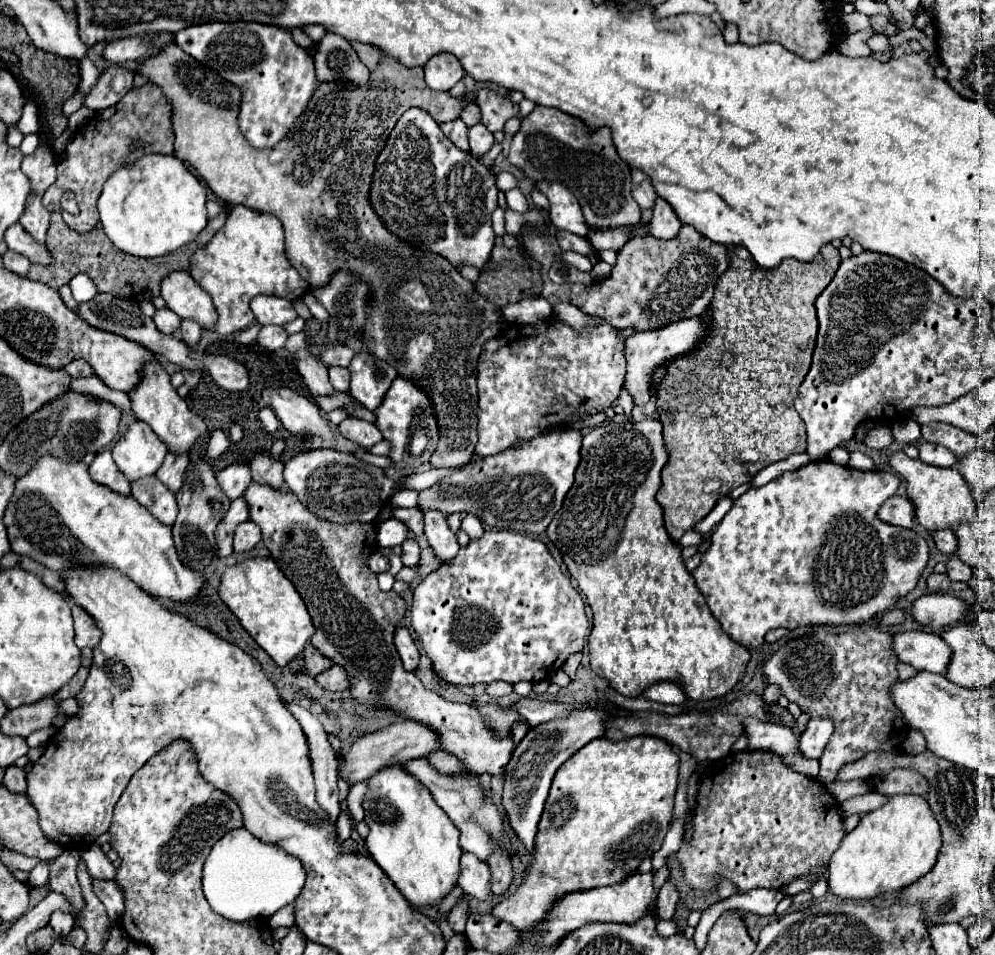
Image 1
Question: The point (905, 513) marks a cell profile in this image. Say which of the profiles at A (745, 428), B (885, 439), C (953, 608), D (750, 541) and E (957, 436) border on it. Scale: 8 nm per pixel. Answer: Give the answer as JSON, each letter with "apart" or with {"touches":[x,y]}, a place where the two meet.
{"A":"apart","B":"apart","C":"apart","D":{"touches":[887,522]},"E":"apart"}

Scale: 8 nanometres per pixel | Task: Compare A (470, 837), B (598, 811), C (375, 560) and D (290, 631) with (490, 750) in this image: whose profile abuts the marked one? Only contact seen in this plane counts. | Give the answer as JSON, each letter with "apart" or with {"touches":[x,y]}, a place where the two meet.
{"A":{"touches":[483,773]},"B":"apart","C":{"touches":[367,565]},"D":{"touches":[298,594]}}

